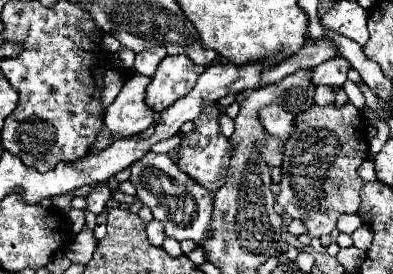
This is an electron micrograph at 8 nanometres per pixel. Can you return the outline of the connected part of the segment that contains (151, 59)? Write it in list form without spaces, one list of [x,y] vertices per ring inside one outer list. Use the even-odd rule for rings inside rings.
[[[157,47],[157,49],[147,49],[145,53],[137,53],[135,57],[135,71],[147,77],[153,77],[157,71],[157,65],[167,57],[167,51]]]

